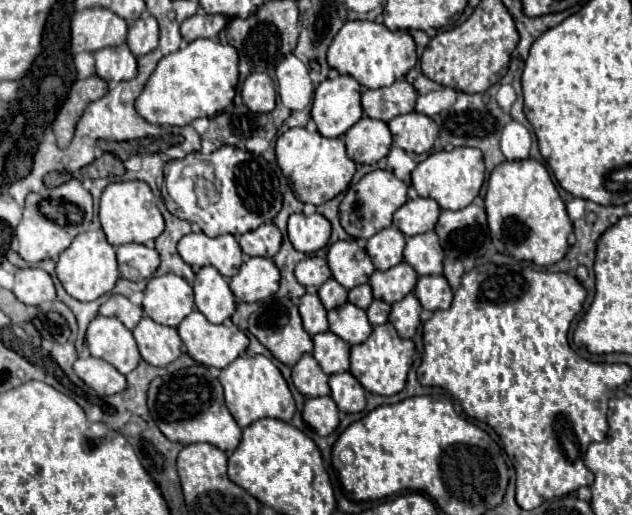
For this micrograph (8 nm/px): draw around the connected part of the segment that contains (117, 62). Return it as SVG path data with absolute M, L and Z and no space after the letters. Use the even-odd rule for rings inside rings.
M126 44L114 48L102 48L94 52L96 60L96 76L102 80L132 80L138 72L136 56L126 48Z

